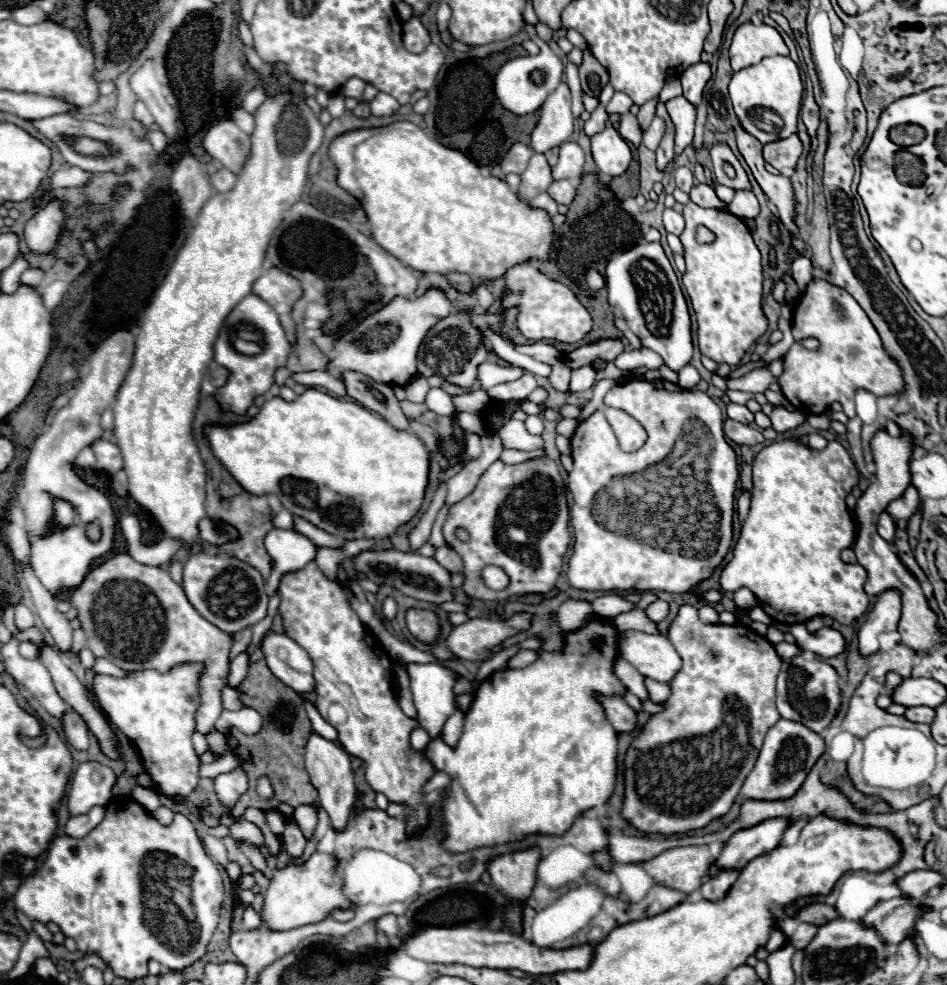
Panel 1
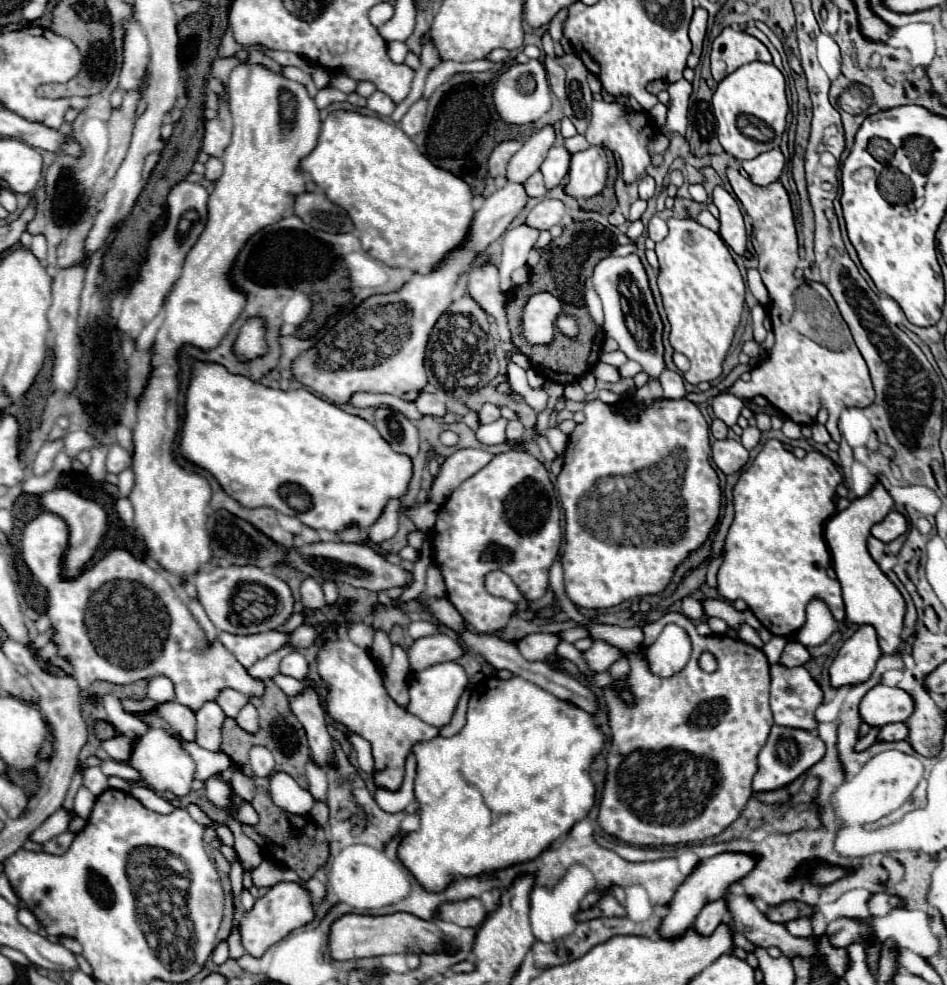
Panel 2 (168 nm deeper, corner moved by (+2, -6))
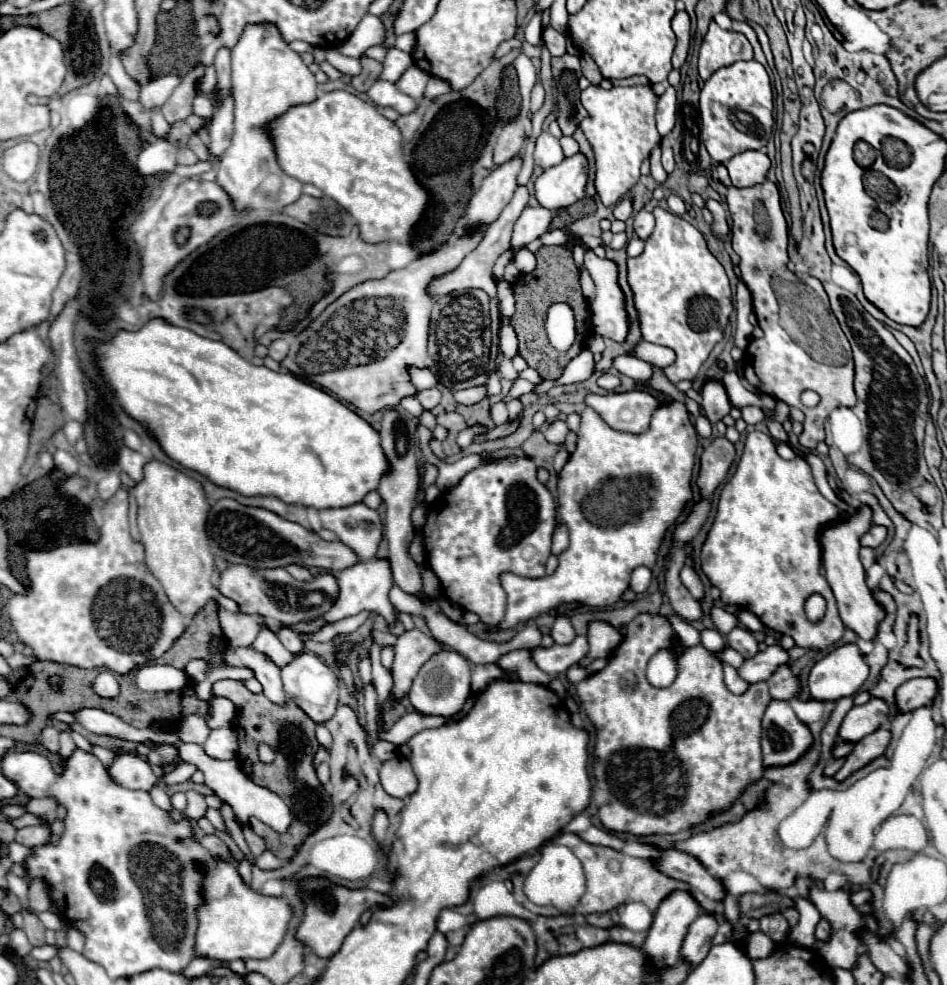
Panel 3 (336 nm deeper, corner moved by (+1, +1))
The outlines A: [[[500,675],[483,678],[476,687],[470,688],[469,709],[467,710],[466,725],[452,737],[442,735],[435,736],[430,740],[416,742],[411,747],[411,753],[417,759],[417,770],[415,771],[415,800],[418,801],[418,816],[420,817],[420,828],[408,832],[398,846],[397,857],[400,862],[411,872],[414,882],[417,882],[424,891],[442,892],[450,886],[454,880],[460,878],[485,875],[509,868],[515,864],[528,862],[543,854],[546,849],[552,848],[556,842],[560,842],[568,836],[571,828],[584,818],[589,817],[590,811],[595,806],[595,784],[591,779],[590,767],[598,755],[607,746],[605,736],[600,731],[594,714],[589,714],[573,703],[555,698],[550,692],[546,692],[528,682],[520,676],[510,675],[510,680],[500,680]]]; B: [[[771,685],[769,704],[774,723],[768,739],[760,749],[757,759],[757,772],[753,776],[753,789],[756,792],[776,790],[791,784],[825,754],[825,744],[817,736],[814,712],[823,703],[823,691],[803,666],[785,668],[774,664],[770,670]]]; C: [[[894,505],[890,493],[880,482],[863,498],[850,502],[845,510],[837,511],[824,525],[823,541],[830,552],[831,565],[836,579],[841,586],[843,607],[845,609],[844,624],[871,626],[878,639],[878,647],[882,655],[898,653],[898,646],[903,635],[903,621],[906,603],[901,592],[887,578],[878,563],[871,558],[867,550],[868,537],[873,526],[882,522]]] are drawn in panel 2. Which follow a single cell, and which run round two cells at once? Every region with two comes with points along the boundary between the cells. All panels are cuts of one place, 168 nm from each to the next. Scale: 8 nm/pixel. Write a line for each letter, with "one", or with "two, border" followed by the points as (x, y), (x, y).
A: one
B: two, border (775, 724), (800, 727), (815, 732)
C: one

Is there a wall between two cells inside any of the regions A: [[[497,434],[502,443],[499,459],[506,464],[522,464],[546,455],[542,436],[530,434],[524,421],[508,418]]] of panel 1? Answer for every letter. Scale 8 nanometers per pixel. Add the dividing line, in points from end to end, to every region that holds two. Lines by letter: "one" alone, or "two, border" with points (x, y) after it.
A: two, border (542, 448), (525, 450), (506, 447), (502, 449)

